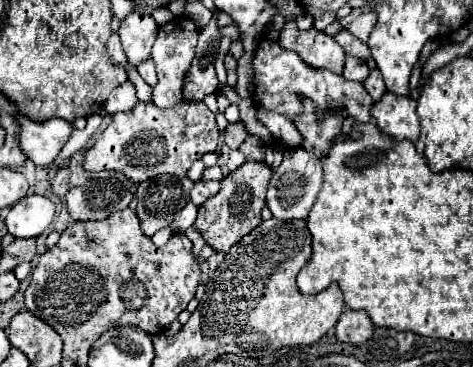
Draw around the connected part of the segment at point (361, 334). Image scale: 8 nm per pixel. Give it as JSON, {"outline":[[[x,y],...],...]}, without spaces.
{"outline":[[[345,310],[337,322],[337,338],[347,342],[353,338],[353,344],[363,344],[373,336],[373,322],[365,310]]]}

